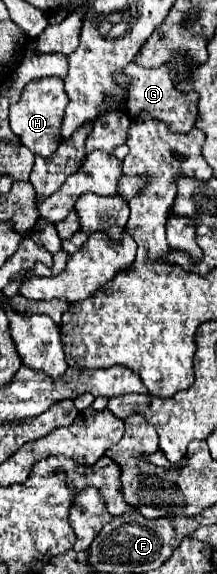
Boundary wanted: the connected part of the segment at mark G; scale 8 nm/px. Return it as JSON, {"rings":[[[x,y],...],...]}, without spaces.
{"rings":[[[134,61],[124,67],[124,71],[130,75],[130,87],[128,87],[128,113],[134,121],[146,121],[146,119],[160,119],[162,123],[168,123],[172,131],[192,131],[198,112],[199,95],[191,91],[180,93],[170,77],[168,65],[160,65],[158,69],[144,69],[136,65]]]}

